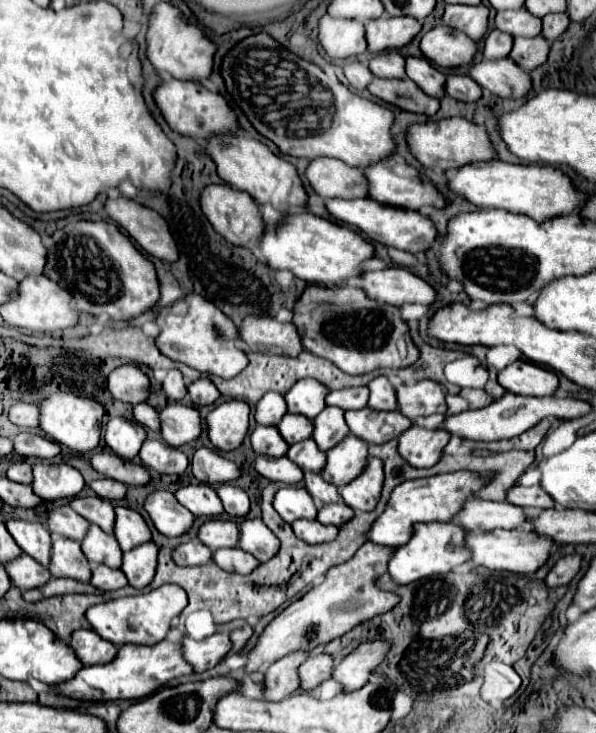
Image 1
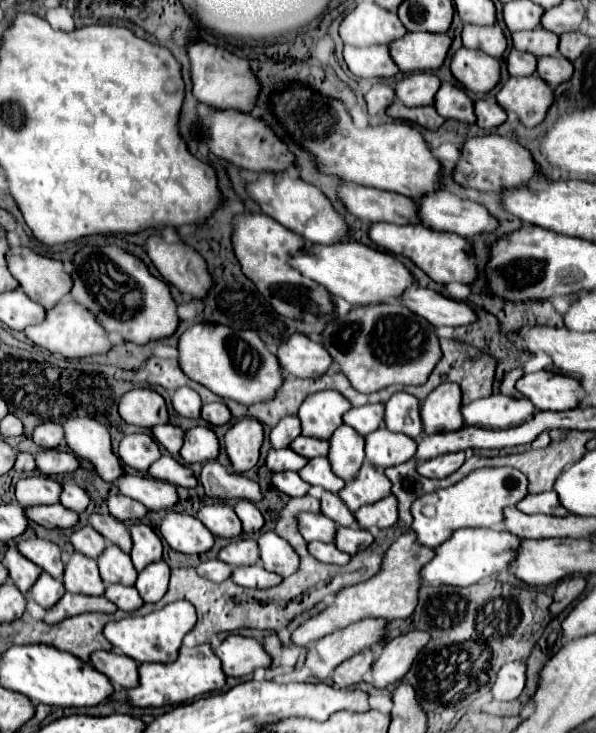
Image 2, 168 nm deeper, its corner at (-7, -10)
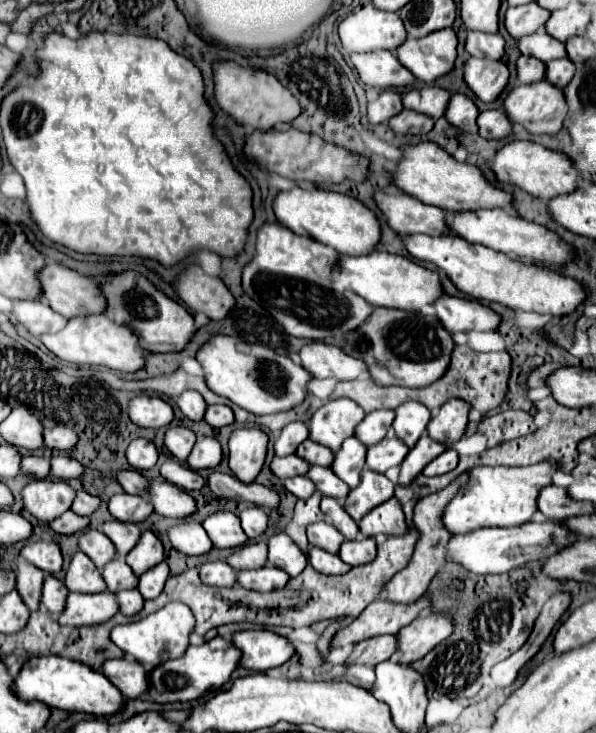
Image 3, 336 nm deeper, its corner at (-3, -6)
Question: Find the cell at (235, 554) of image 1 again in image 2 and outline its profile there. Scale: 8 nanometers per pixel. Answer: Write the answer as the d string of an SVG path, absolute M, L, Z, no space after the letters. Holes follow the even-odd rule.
M260 564L238 566L238 568L234 568L230 578L236 584L246 586L246 588L272 588L272 586L282 582L282 578L278 574L272 574L272 572L264 570Z

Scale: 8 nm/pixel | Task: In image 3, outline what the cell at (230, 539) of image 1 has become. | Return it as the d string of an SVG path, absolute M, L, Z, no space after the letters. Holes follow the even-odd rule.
M266 540L260 542L248 542L246 546L238 548L230 558L228 564L240 572L240 570L252 570L252 568L264 568L268 558L268 546Z

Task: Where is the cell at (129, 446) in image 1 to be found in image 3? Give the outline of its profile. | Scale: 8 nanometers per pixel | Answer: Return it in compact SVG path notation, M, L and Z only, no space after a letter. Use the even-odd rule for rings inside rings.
M138 438L128 446L126 458L128 458L130 466L136 470L150 470L158 460L158 450L150 440Z

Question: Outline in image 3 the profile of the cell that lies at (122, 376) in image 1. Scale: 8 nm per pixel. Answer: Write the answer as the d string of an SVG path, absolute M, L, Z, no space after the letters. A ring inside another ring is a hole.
M136 396L130 402L128 414L130 420L142 428L164 428L174 418L172 406L158 396Z

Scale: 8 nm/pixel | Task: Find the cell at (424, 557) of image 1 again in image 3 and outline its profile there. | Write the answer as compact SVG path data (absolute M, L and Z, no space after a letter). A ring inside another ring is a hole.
M530 520L530 522L526 522L522 526L514 526L514 528L490 526L490 528L478 528L470 534L456 534L448 542L448 558L458 562L460 566L464 566L466 570L470 570L474 574L482 574L482 576L504 574L504 572L520 568L528 562L536 562L536 560L544 560L546 556L554 556L556 552L564 550L572 542L574 540L572 540L570 532L564 530L560 522Z

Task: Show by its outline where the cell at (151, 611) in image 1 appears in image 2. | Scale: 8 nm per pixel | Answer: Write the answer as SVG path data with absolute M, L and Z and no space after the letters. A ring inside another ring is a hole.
M172 602L166 604L164 608L150 612L146 616L134 616L134 618L124 618L118 622L108 622L104 626L104 636L110 640L110 644L136 660L138 664L142 662L174 662L178 656L178 648L182 644L182 638L194 628L196 624L196 610L188 602Z

